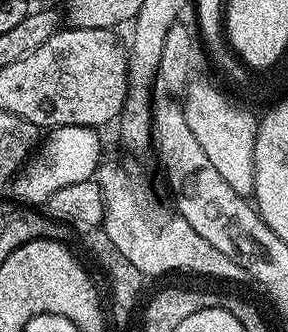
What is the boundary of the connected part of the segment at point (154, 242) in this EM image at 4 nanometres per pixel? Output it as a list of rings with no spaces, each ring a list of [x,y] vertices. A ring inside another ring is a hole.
[[[103,162],[96,172],[96,181],[104,197],[101,228],[142,276],[166,275],[169,271],[191,271],[194,275],[215,275],[218,279],[240,275],[236,261],[208,245],[182,215],[172,213],[169,206],[162,207],[149,179],[136,164]]]

